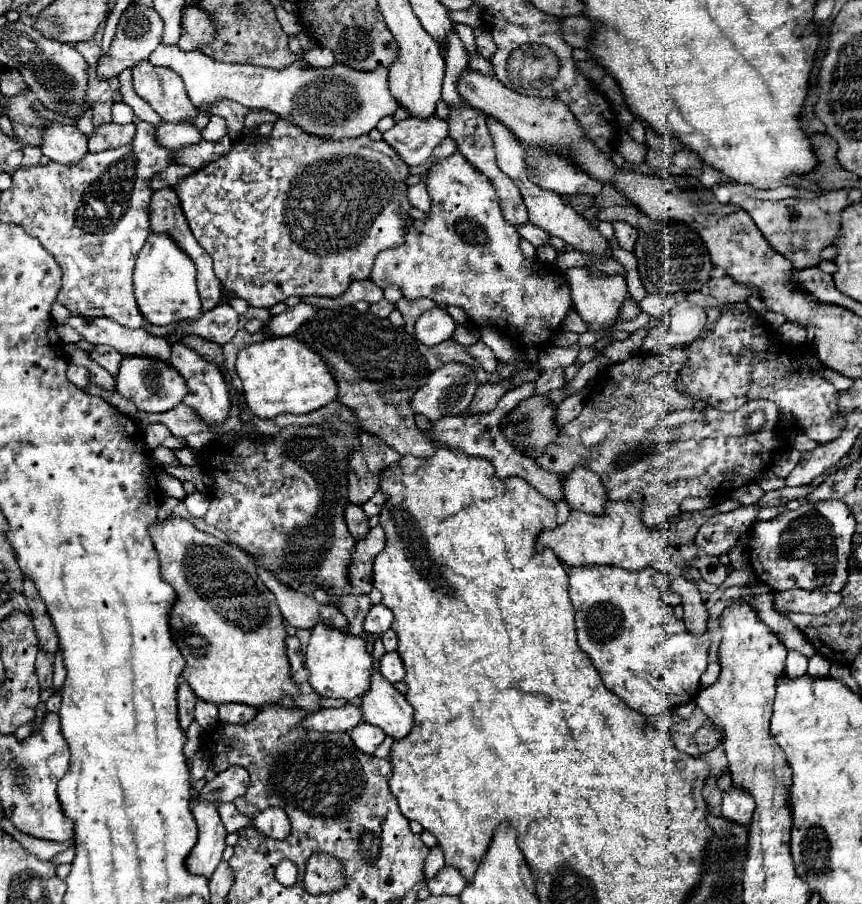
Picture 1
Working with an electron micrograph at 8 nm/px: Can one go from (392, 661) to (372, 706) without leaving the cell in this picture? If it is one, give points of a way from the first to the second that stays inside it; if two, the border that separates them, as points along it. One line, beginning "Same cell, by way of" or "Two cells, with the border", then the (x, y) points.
Two cells, with the border (378, 664), (380, 673), (384, 676), (384, 679), (387, 679), (388, 681), (390, 681), (390, 683), (394, 684)

